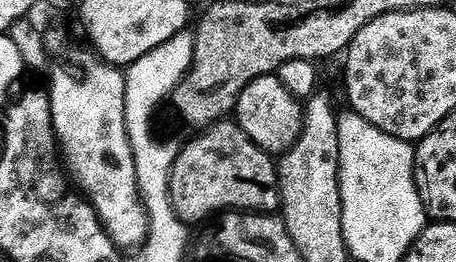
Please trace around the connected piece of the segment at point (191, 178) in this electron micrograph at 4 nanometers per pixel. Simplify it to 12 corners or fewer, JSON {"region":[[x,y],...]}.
{"region":[[222,121],[178,150],[173,208],[194,225],[280,208],[277,163]]}

